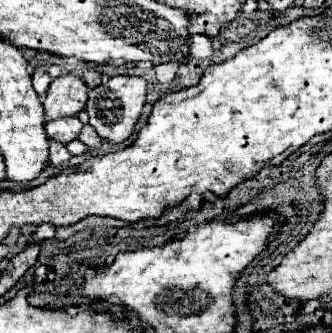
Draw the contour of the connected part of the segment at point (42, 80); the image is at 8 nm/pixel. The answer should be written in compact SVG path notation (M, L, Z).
M47 66L35 68L35 74L33 74L33 88L35 88L35 92L37 92L39 96L45 94L45 90L49 88L49 82L51 82L51 78L49 78L49 74L47 74Z

